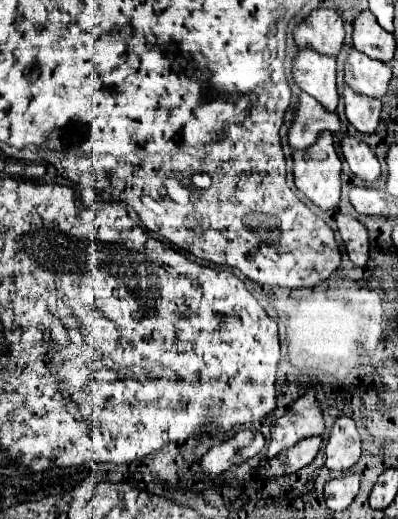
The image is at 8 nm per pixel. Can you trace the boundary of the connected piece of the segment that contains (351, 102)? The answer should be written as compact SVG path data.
M346 86L344 102L346 102L346 118L350 120L350 124L362 134L374 134L380 122L380 106L382 106L380 100L356 94Z

